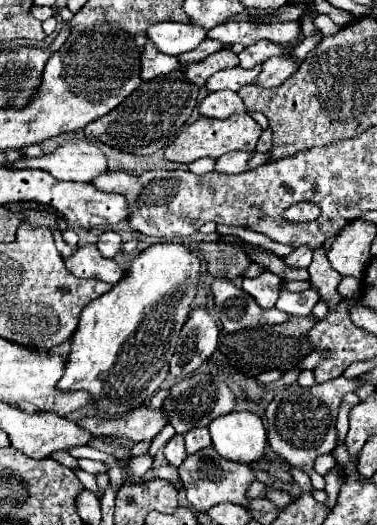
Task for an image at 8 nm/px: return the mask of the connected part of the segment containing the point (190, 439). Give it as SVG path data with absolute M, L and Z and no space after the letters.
M191 428L187 434L185 434L185 444L187 444L187 452L193 454L201 448L207 448L211 446L211 436L209 436L209 430L207 428Z

